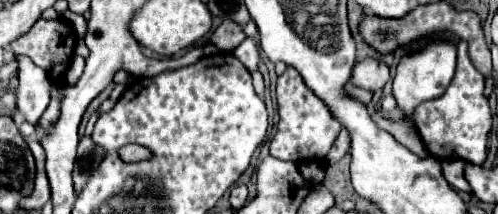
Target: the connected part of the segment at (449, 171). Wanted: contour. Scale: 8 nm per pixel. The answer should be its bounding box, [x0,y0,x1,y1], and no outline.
[442,158,472,192]

